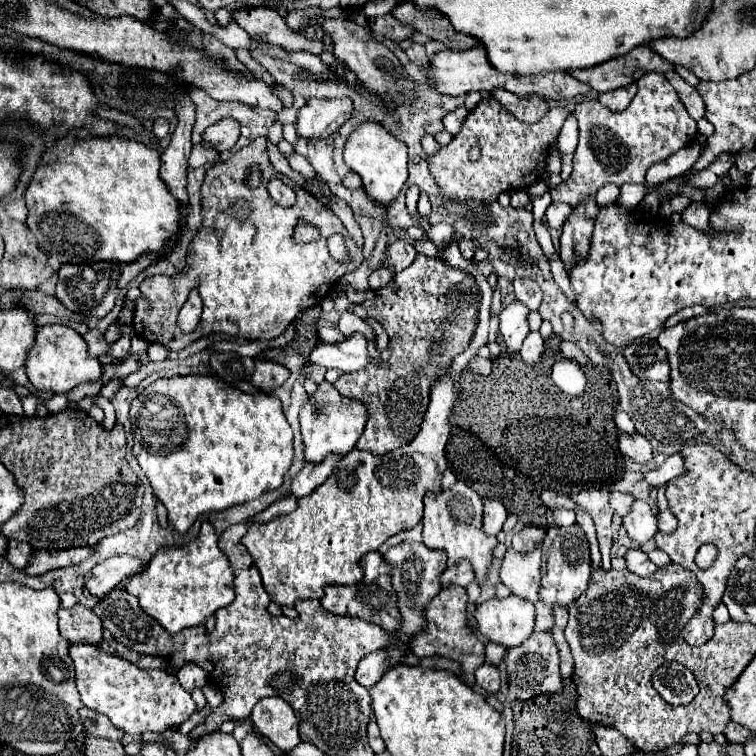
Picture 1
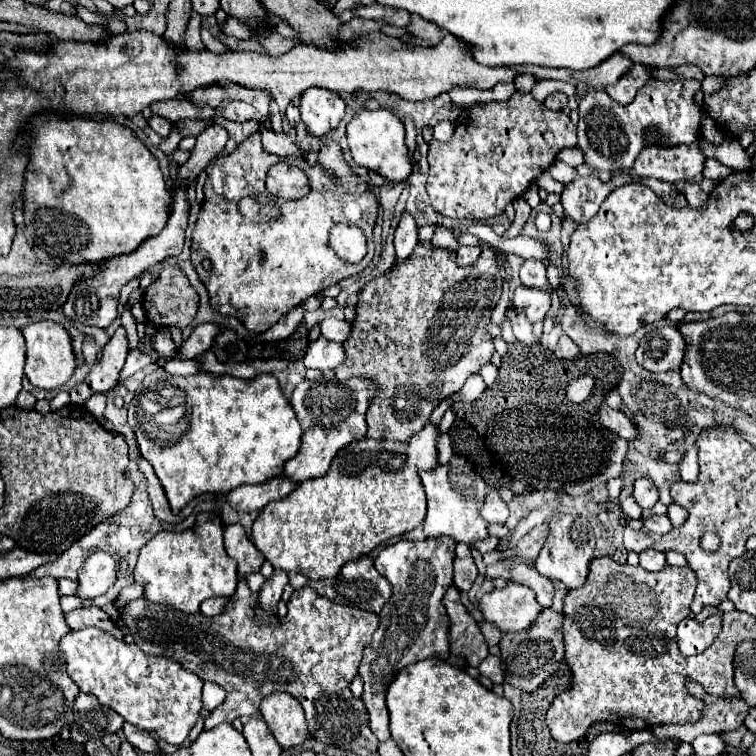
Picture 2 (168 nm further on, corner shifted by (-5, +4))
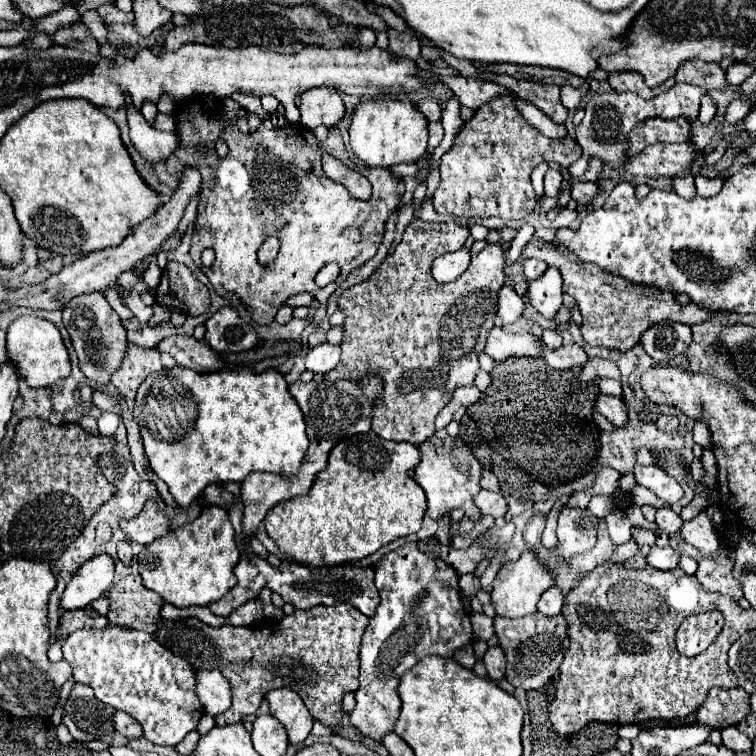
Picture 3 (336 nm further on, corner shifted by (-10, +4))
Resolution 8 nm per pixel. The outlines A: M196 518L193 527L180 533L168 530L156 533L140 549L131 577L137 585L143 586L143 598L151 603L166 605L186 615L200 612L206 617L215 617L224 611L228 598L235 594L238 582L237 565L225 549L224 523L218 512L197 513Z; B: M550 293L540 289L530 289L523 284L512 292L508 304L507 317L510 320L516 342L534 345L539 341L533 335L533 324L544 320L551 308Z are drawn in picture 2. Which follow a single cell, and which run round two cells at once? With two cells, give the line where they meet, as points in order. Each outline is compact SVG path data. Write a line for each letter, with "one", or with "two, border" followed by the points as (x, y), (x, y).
A: two, border (227, 598), (220, 596), (207, 598), (200, 605), (200, 611)
B: two, border (511, 302), (511, 305), (520, 311), (532, 324)

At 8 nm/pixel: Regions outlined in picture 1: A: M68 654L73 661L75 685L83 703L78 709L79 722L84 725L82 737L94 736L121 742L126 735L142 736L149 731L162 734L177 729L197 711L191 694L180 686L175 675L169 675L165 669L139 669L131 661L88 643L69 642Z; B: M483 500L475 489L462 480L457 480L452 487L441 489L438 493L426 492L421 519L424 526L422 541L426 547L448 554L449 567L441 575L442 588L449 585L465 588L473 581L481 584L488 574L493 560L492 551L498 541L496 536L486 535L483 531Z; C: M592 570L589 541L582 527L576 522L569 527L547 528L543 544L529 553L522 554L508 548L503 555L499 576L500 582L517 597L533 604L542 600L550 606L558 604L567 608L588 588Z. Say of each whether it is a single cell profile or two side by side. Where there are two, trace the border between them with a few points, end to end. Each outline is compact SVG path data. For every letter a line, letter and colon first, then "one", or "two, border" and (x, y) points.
A: two, border (83, 706), (85, 705), (105, 714), (115, 726), (126, 734)
B: two, border (449, 566), (458, 559), (466, 559), (473, 568), (475, 580)
C: two, border (541, 546), (540, 573), (539, 599)

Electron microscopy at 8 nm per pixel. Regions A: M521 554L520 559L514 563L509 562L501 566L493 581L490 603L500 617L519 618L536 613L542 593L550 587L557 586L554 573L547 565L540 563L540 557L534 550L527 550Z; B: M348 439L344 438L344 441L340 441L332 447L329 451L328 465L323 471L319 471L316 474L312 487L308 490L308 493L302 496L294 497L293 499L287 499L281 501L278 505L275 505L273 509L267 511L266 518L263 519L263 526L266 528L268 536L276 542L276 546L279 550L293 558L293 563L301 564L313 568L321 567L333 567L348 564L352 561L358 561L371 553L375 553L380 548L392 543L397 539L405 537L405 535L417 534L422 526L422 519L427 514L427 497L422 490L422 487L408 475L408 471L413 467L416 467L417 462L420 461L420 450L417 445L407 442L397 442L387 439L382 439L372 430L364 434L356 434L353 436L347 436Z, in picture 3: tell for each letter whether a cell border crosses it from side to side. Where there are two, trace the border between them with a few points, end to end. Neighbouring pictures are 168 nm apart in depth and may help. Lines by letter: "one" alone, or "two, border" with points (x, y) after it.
A: one
B: one

